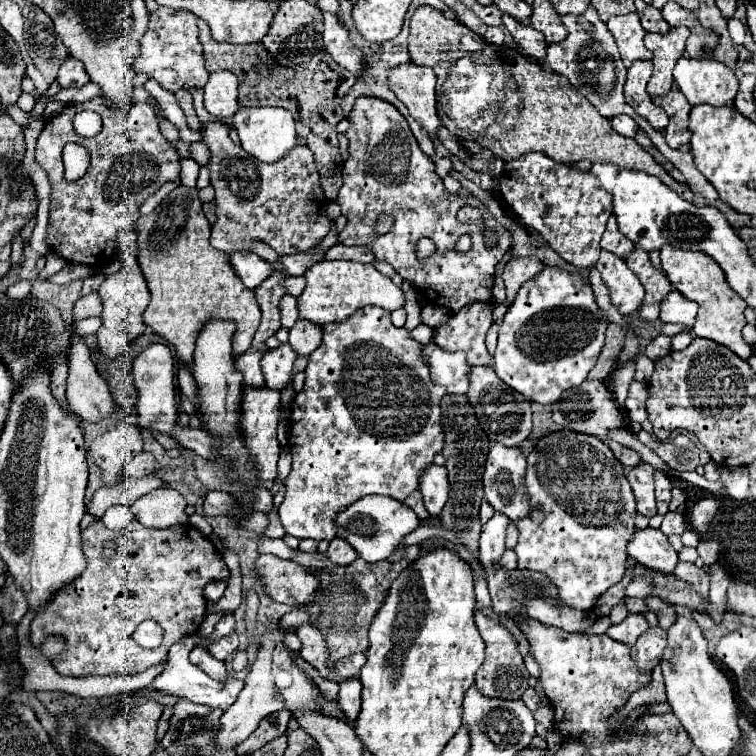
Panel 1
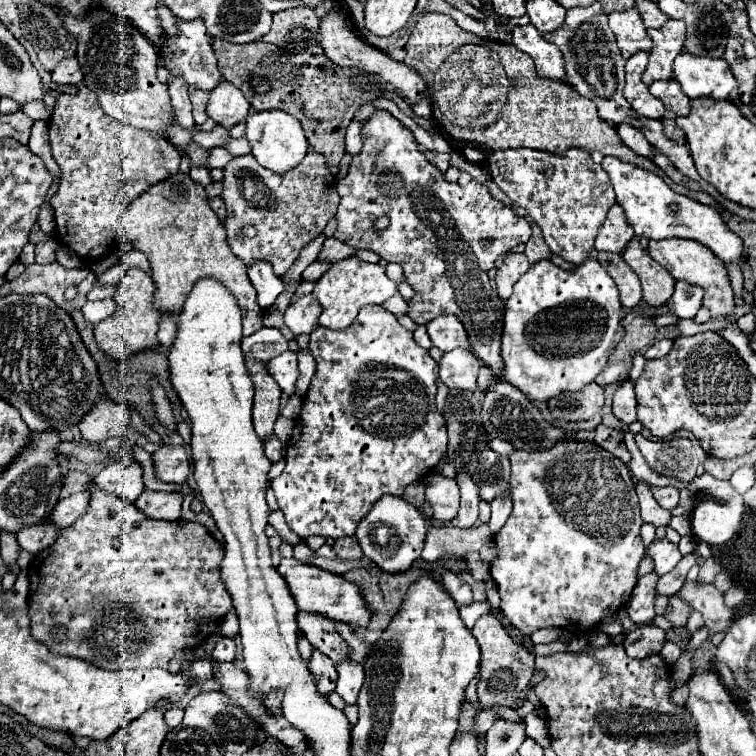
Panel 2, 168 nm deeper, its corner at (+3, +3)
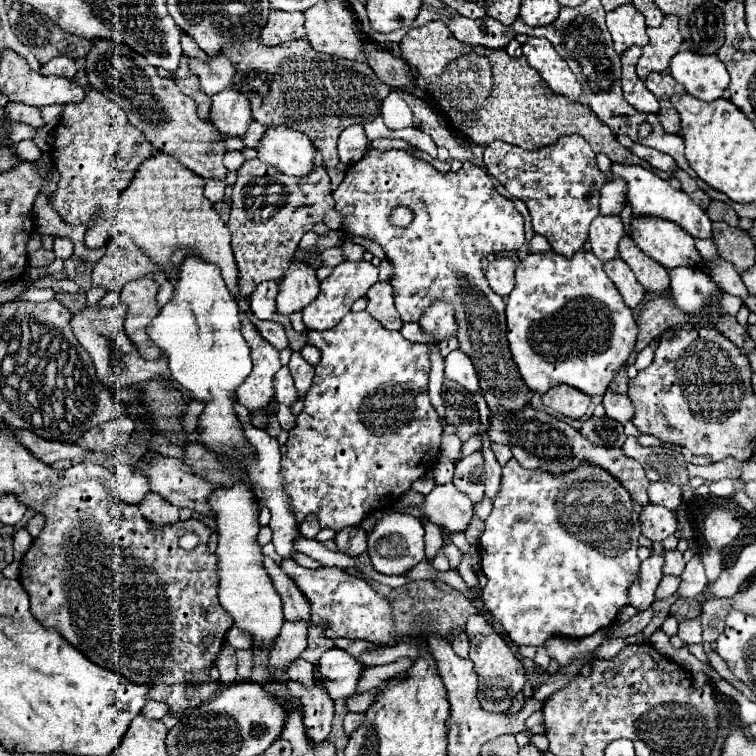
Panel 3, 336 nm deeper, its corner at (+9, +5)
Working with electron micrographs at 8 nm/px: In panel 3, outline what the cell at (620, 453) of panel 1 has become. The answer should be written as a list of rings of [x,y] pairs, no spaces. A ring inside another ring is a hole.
[[[591,416],[589,420],[583,422],[581,426],[581,436],[591,440],[595,446],[605,446],[605,448],[621,448],[625,442],[623,434],[623,424],[617,424],[611,418],[595,418]]]

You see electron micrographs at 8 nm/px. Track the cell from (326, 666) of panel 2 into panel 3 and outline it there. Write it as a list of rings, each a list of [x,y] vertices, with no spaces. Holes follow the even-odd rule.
[[[315,680],[313,688],[305,688],[303,684],[287,684],[287,688],[303,702],[303,724],[305,732],[309,732],[309,740],[313,744],[321,744],[327,738],[333,722],[333,700],[325,692],[325,686]]]

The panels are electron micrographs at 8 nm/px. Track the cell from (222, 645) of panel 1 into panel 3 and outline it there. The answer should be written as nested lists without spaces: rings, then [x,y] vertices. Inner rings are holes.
[[[223,644],[221,648],[221,656],[217,658],[217,670],[219,670],[219,682],[221,684],[233,684],[239,680],[237,676],[237,656],[235,656],[235,648],[231,644]]]

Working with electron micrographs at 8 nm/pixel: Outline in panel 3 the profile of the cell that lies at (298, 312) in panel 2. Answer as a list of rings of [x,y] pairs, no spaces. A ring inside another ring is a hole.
[[[291,260],[279,282],[277,294],[277,310],[285,316],[303,310],[309,302],[313,302],[319,294],[317,270],[309,268],[307,262]]]

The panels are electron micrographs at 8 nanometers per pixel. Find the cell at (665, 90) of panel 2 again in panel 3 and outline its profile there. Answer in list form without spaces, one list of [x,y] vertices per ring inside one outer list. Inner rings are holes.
[[[659,72],[659,74],[649,74],[645,78],[647,88],[657,96],[673,96],[673,94],[685,94],[685,88],[667,72]]]

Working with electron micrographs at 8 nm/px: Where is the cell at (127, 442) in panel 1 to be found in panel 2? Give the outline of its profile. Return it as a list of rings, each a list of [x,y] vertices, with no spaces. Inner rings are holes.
[[[120,450],[111,458],[93,482],[101,490],[111,492],[127,502],[135,502],[135,498],[145,490],[143,468],[127,450]]]

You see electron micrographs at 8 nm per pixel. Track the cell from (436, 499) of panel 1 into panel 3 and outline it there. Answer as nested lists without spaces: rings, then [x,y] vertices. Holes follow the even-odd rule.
[[[453,484],[435,486],[431,494],[425,496],[420,508],[409,508],[398,500],[394,509],[416,517],[427,514],[433,524],[447,528],[449,532],[465,532],[473,518],[473,502],[459,492]]]

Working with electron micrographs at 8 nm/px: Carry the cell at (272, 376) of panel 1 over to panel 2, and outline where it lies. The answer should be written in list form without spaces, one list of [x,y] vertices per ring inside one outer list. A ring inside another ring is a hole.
[[[287,350],[287,352],[279,354],[277,358],[267,362],[267,370],[275,378],[275,382],[281,386],[281,390],[285,394],[291,396],[295,392],[295,380],[299,376],[299,370],[297,370],[297,352]]]

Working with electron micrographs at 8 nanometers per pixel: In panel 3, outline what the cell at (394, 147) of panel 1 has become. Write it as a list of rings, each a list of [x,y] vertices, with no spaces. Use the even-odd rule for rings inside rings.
[[[369,148],[367,154],[365,154],[359,162],[355,162],[353,166],[349,166],[345,180],[343,180],[343,182],[339,184],[339,188],[333,192],[333,198],[335,198],[335,210],[343,214],[343,226],[341,226],[341,230],[343,230],[343,232],[353,232],[355,236],[373,236],[373,240],[377,240],[377,242],[383,246],[389,262],[395,266],[395,272],[393,272],[393,276],[391,276],[389,282],[391,282],[391,286],[393,286],[395,308],[397,308],[397,312],[401,314],[401,320],[403,320],[403,322],[417,322],[417,320],[421,318],[421,312],[423,312],[429,304],[433,304],[433,300],[439,300],[439,298],[441,298],[441,300],[449,300],[449,302],[453,304],[453,308],[455,308],[455,316],[457,316],[457,324],[459,324],[459,332],[457,332],[459,350],[465,352],[465,354],[471,358],[471,362],[475,364],[475,370],[477,370],[477,374],[479,374],[481,392],[483,392],[483,396],[485,396],[485,402],[487,402],[489,410],[491,410],[493,414],[499,414],[499,412],[519,412],[519,410],[523,410],[523,408],[529,404],[529,388],[527,388],[527,384],[523,382],[523,378],[521,378],[521,374],[519,374],[519,370],[517,370],[517,364],[513,362],[511,350],[509,350],[509,342],[507,342],[507,320],[505,320],[505,302],[503,302],[503,298],[501,298],[499,294],[495,294],[495,292],[491,290],[491,286],[487,284],[487,280],[485,280],[485,276],[483,276],[483,258],[485,258],[485,256],[489,256],[489,254],[493,254],[493,252],[501,252],[501,250],[517,250],[517,248],[521,248],[521,244],[523,244],[523,240],[525,240],[525,234],[523,234],[523,216],[515,210],[515,206],[513,206],[511,200],[507,200],[505,196],[501,196],[501,194],[493,188],[493,182],[491,182],[491,176],[487,174],[487,170],[481,168],[481,166],[477,166],[477,164],[473,164],[473,162],[465,162],[459,172],[441,174],[441,172],[437,172],[435,168],[431,168],[427,162],[413,158],[413,154],[409,154],[409,152],[403,152],[403,150],[379,152],[379,150]],[[397,206],[405,206],[405,208],[409,208],[409,210],[413,212],[413,222],[411,222],[409,226],[405,226],[405,228],[395,226],[393,222],[389,222],[391,212],[393,212],[393,208],[397,208]]]

